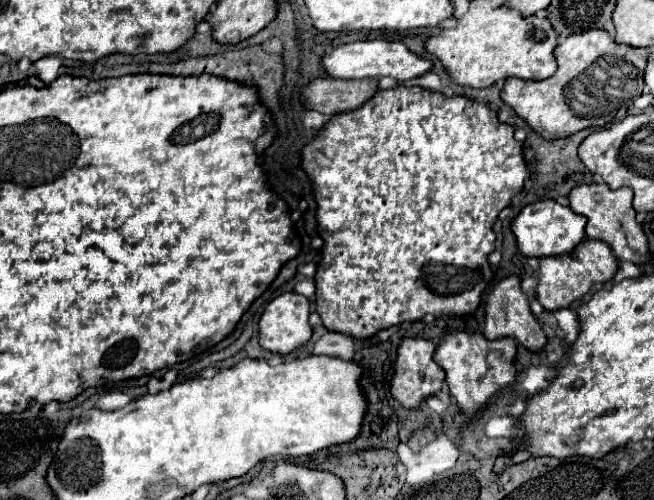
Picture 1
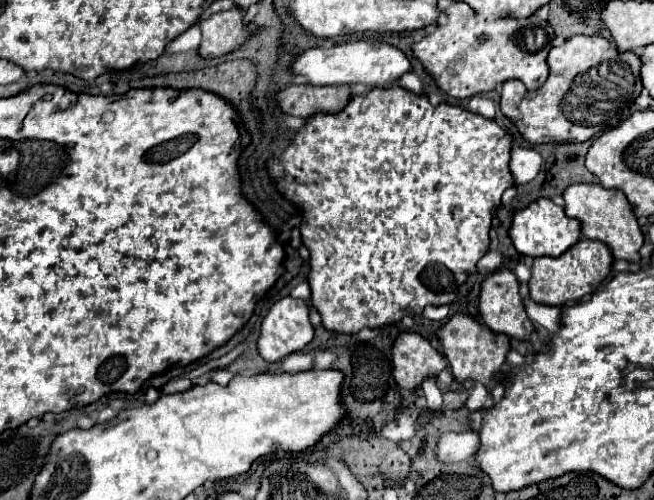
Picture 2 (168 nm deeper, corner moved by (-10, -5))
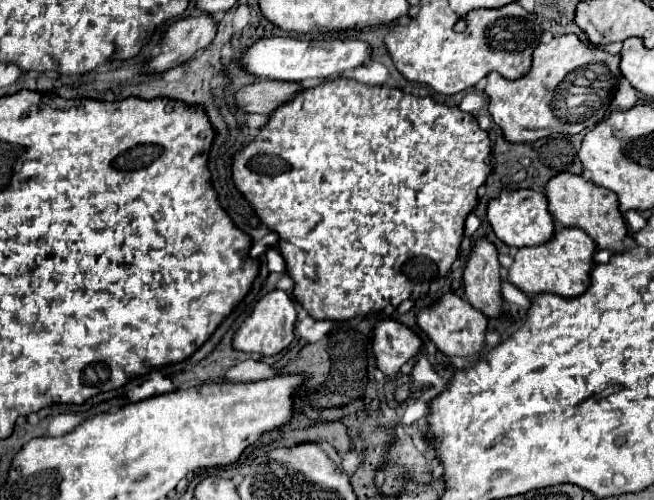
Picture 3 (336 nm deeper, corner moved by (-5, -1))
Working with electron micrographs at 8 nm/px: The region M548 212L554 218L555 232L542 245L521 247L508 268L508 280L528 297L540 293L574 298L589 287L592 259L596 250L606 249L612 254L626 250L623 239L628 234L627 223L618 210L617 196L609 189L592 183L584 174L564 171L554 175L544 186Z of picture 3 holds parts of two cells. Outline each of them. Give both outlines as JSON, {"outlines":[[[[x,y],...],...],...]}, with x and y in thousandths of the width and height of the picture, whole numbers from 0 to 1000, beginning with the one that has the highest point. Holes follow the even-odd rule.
{"outlines":[[[[862,342],[836,362],[832,384],[838,402],[838,424],[847,436],[850,458],[891,458],[914,500],[927,498],[936,508],[957,500],[951,480],[960,468],[959,446],[945,420],[943,392],[936,382],[910,370],[893,348]]],[[[852,456],[829,490],[792,496],[777,536],[777,560],[810,596],[826,586],[859,596],[884,594],[901,574],[902,544],[910,528],[905,514],[911,500],[913,490],[891,458]]]]}

